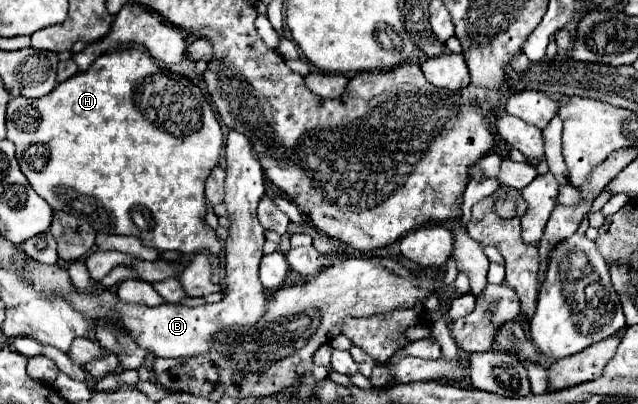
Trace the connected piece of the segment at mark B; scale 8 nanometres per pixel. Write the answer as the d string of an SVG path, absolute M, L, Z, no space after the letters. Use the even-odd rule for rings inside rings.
M229 130L227 134L227 146L225 146L225 208L229 212L229 220L231 220L231 228L229 228L229 238L225 244L225 276L227 276L227 284L225 284L225 296L221 302L217 304L205 304L205 306L197 306L197 308L189 308L189 306L177 306L177 304L161 304L155 308L149 306L127 306L123 304L113 292L103 290L97 296L87 296L87 294L79 294L71 282L69 276L65 272L65 268L61 264L53 264L53 266L45 266L41 262L31 262L33 270L27 274L29 280L33 282L33 286L37 286L37 290L43 290L47 294L55 292L55 294L63 294L69 302L73 302L73 306L83 312L87 316L87 320L119 320L123 322L123 326L129 330L129 334L135 338L135 342L147 350L151 350L155 356L163 356L163 358L191 358L191 356L199 356L205 354L215 340L215 334L225 330L225 328L233 328L233 326L253 326L261 320L261 316L267 310L267 302L269 302L269 294L265 292L263 284L259 282L257 276L257 268L259 262L263 258L263 226L257 220L257 204L259 198L265 194L265 178L263 178L263 168L259 164L259 160L255 158L255 150L253 144L249 142L249 138L245 134L239 134L237 130Z

